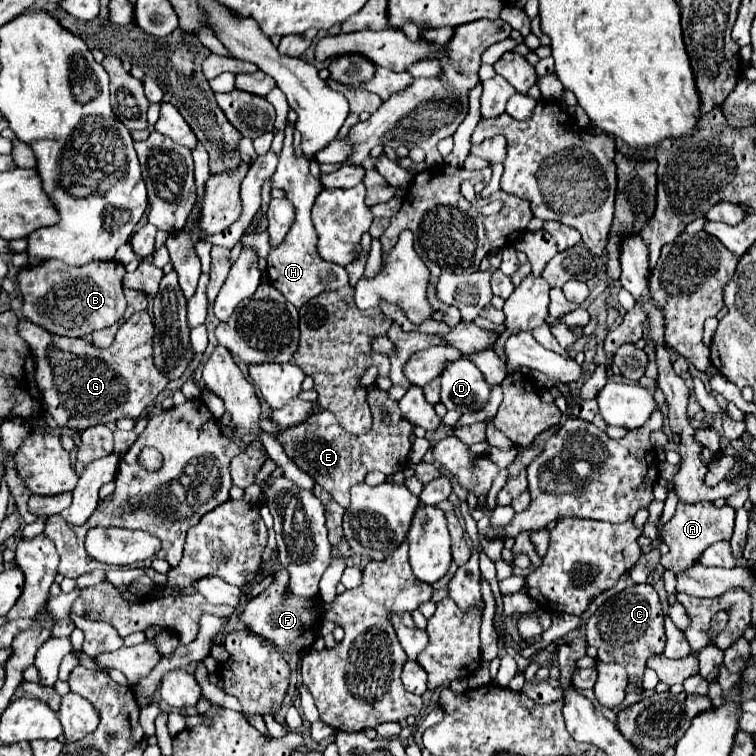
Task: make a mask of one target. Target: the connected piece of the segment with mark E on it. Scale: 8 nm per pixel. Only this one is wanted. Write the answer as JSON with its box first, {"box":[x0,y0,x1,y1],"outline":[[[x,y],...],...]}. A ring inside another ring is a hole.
{"box":[277,385,413,509],"outline":[[[370,385],[367,393],[369,393],[369,395],[367,395],[367,401],[373,415],[373,427],[371,427],[371,431],[365,433],[365,435],[351,435],[351,433],[347,433],[347,431],[339,425],[339,421],[335,419],[333,413],[323,411],[323,413],[311,417],[309,421],[301,423],[301,425],[297,425],[297,427],[293,427],[293,429],[283,431],[283,433],[277,437],[279,443],[283,445],[285,453],[293,459],[293,463],[295,463],[297,467],[301,467],[305,473],[309,473],[309,475],[315,479],[315,483],[319,483],[325,491],[329,491],[329,495],[331,495],[341,507],[345,507],[345,509],[347,509],[347,505],[349,505],[349,489],[351,489],[351,485],[363,483],[363,479],[365,479],[365,475],[367,475],[369,471],[383,471],[385,475],[395,475],[399,469],[403,469],[403,465],[407,465],[409,449],[411,449],[411,445],[409,445],[409,435],[411,435],[411,431],[413,431],[413,425],[399,413],[397,401],[393,401],[393,399],[387,395],[387,391],[379,389],[377,385]],[[384,408],[391,413],[391,423],[389,423],[389,425],[383,420],[382,411]]]}

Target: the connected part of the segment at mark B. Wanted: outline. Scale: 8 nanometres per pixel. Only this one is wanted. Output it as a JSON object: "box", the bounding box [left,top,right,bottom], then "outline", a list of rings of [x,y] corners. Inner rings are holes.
{"box":[17,261,127,337],"outline":[[[45,261],[35,269],[17,273],[23,295],[23,315],[49,333],[63,337],[85,337],[115,325],[127,307],[123,295],[125,267],[117,261],[93,261],[83,267],[69,267],[63,261]]]}

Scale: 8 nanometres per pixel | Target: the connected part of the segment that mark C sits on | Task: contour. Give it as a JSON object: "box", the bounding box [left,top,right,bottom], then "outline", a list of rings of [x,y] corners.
{"box":[585,583,665,687],"outline":[[[649,583],[631,585],[607,599],[599,609],[595,609],[585,623],[585,639],[597,649],[601,661],[623,663],[629,673],[629,683],[641,687],[645,661],[651,655],[661,655],[665,649],[665,629],[663,611],[655,589]]]}

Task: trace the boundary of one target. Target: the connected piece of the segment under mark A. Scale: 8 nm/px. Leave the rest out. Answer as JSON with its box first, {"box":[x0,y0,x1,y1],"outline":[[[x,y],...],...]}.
{"box":[661,501,735,575],"outline":[[[699,501],[693,505],[687,503],[677,503],[677,511],[669,523],[663,525],[661,529],[661,541],[669,547],[665,555],[661,555],[661,565],[663,569],[673,571],[675,575],[687,571],[695,563],[699,563],[701,553],[717,543],[717,541],[729,541],[733,535],[733,525],[735,525],[735,509],[733,507],[715,507],[711,501]]]}

